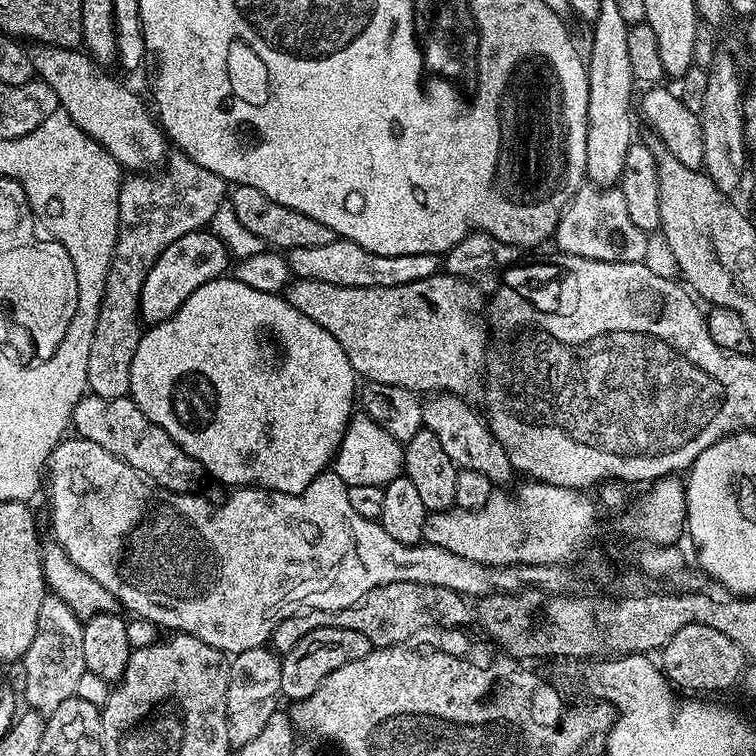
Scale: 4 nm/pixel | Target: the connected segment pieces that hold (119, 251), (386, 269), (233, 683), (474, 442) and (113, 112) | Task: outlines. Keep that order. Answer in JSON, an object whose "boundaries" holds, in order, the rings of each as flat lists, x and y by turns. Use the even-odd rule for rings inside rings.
{"boundaries":[[[172,154,167,157,167,164,165,172,132,174,120,185,120,229,112,265,106,274,106,290,100,300,98,326,94,330,94,343,90,345,90,363,86,366,88,392,98,398,122,398,130,393,130,366,142,335,142,282,146,282,150,266,158,262,158,254,162,254,170,242,207,229,218,206,226,200,224,179,200,166,193,157]],[[334,238,330,246,302,246,287,249,288,265,293,277,318,282,334,282,334,286,355,288,381,288,382,286,406,286,406,282,418,282,422,278,437,275,442,268,439,255,426,254,374,254,349,240]],[[263,646,252,650,242,650,231,657,228,666,228,689,226,690,226,726,229,745,239,746,258,738,278,710,276,699,281,699,279,655,271,652,271,647]],[[445,391,429,395,423,401,424,427,430,429,438,437,438,442,442,446,442,450,446,450,446,454,450,454,450,458,457,469,486,474,486,478,490,478,493,486,504,486,504,483,511,476,514,476,514,469,510,458,506,454,502,442,498,442,498,438,494,438,494,434,488,429,487,419,481,413,479,416,478,413,472,412,471,406,466,401,467,399,464,396,453,396,452,393]],[[36,44,33,49,33,52,32,49,30,52,33,73,51,86,54,94,58,94,60,107,66,110,66,114,70,114,70,118,74,118,76,125,78,125,91,140,101,144,101,146,120,163,121,169,152,170,157,167,155,164,158,163,160,159,161,163,161,161,169,155,169,143,166,141,161,125,150,111,149,105,147,108,147,106,140,101,139,94,131,92,126,85,119,84,118,81,107,76,104,72,99,72,99,70,96,69,99,68,97,63,88,55,87,51,74,48,55,48,49,44]]]}

